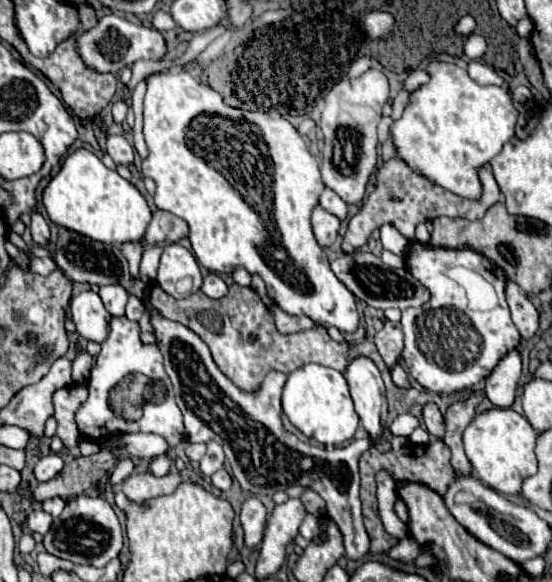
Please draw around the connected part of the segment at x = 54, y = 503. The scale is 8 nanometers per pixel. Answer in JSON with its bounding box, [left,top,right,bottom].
[42,497,64,517]

